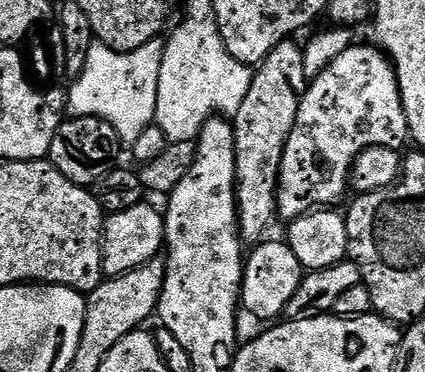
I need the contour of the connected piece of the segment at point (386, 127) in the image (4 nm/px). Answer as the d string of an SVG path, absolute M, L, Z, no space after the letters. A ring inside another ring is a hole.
M353 43L325 69L310 80L299 98L297 119L285 143L279 172L279 189L275 192L275 212L278 220L290 223L317 209L338 206L338 201L349 193L351 165L359 152L374 145L402 150L408 140L407 116L399 94L399 80L390 57L374 44Z

